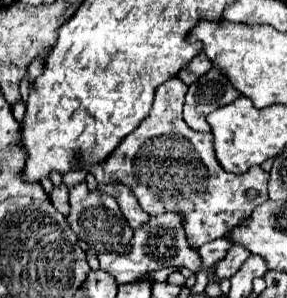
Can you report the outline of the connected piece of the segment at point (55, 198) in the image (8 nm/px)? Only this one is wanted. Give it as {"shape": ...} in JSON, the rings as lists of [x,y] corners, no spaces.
{"shape":[[[64,184],[54,186],[54,189],[50,195],[50,201],[56,210],[63,214],[65,217],[69,215],[70,211],[68,200],[68,188]]]}

